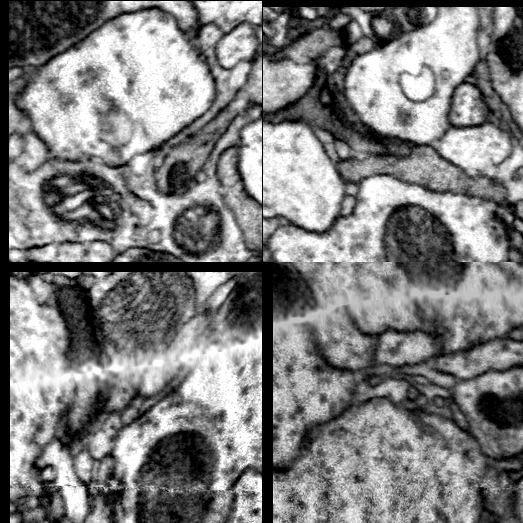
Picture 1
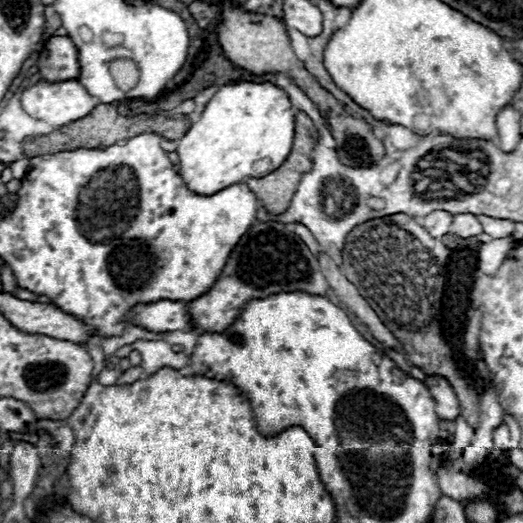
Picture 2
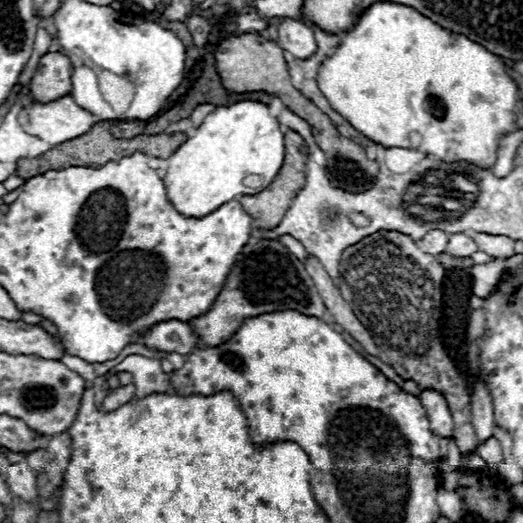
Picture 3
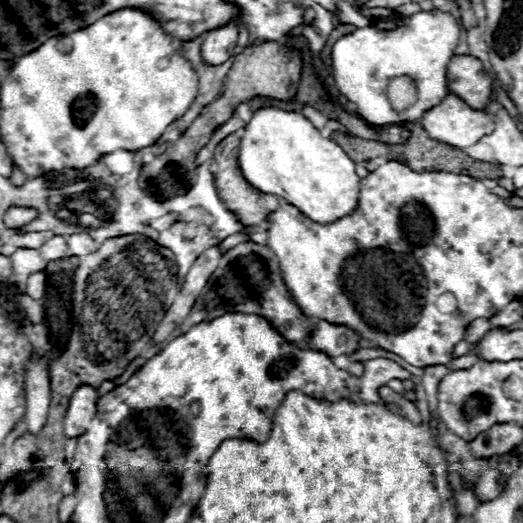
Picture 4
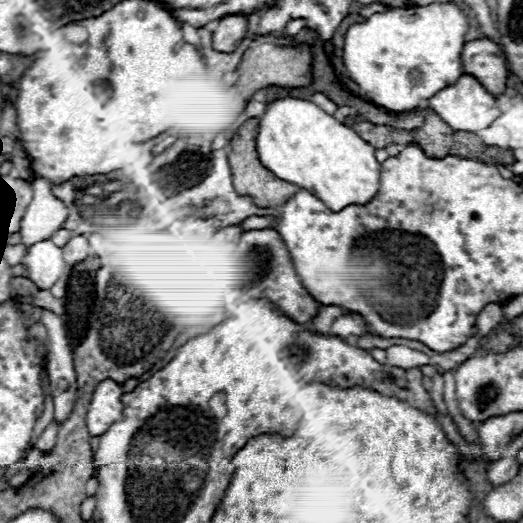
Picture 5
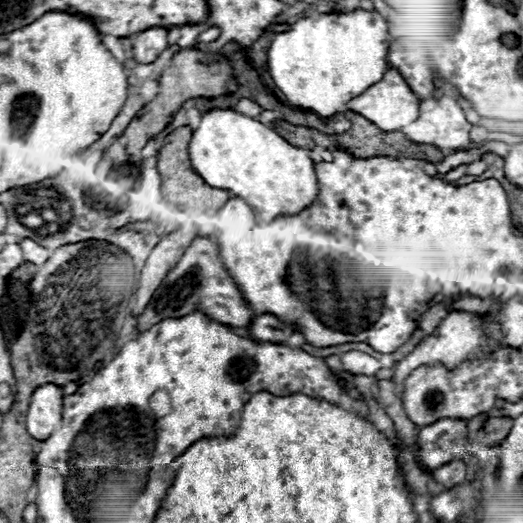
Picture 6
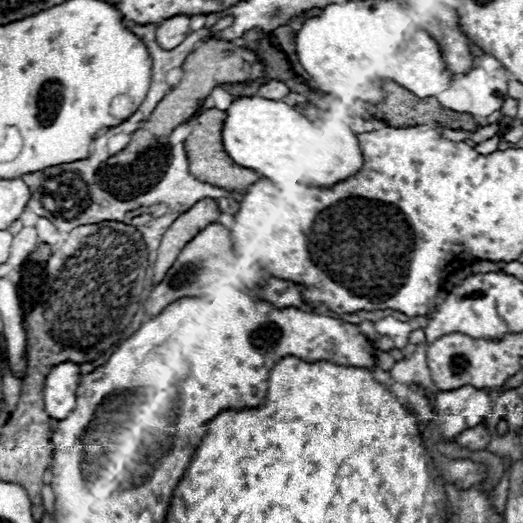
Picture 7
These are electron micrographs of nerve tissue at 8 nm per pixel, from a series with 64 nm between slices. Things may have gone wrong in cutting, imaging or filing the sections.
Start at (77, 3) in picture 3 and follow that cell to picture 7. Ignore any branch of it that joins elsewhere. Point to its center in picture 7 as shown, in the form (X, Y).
(348, 48)

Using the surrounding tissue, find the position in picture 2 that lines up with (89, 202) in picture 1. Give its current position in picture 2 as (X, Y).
(446, 170)

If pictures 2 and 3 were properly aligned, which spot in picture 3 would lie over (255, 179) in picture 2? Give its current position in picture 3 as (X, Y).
(248, 197)

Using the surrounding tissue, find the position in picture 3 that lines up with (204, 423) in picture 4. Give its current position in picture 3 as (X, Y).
(313, 421)

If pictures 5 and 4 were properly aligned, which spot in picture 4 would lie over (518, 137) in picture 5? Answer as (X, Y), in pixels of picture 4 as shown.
(503, 154)

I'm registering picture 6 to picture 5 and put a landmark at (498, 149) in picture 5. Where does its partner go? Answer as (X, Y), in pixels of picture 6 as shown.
(426, 146)

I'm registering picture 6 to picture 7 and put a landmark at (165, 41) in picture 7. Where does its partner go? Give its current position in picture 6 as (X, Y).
(139, 60)

